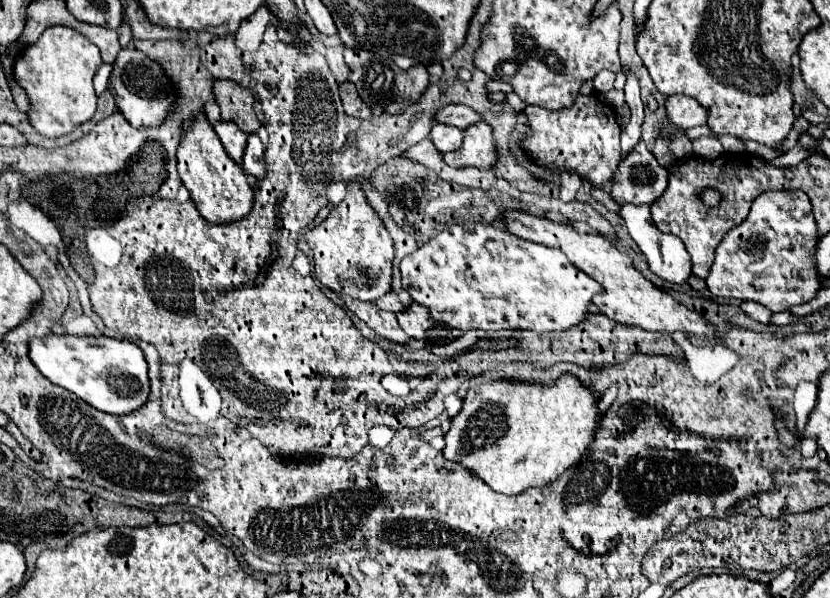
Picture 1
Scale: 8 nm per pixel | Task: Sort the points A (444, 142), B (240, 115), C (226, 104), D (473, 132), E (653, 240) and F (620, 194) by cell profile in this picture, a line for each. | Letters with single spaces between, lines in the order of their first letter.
A
B C
D
E
F

